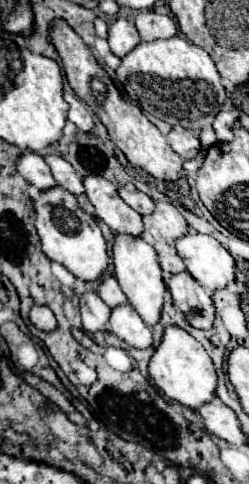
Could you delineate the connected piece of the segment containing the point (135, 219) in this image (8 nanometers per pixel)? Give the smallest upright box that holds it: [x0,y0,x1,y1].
[82,177,142,237]

